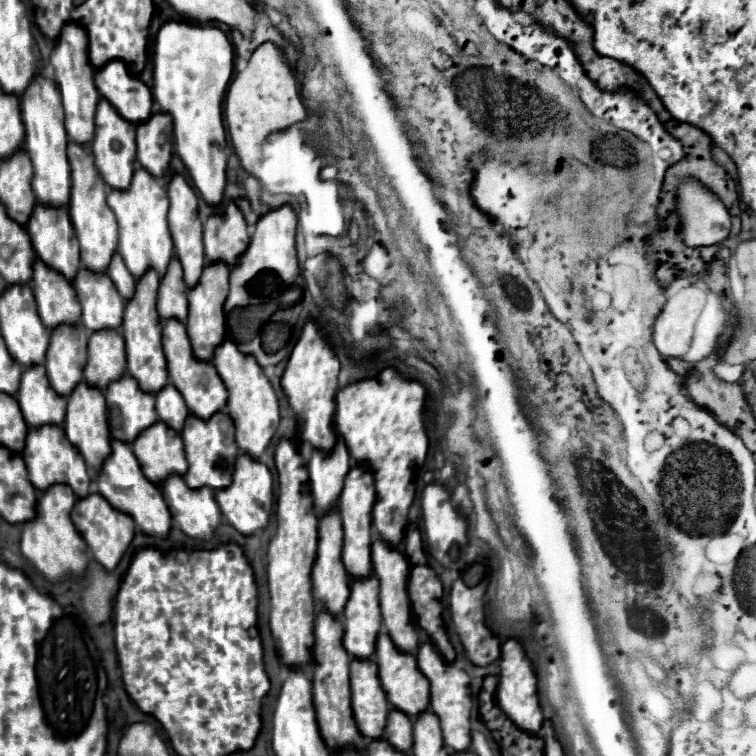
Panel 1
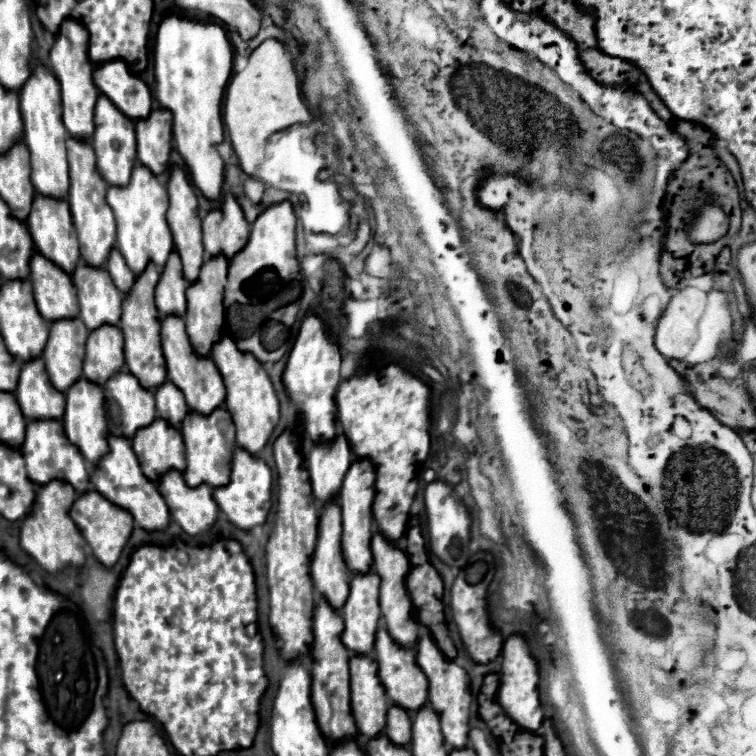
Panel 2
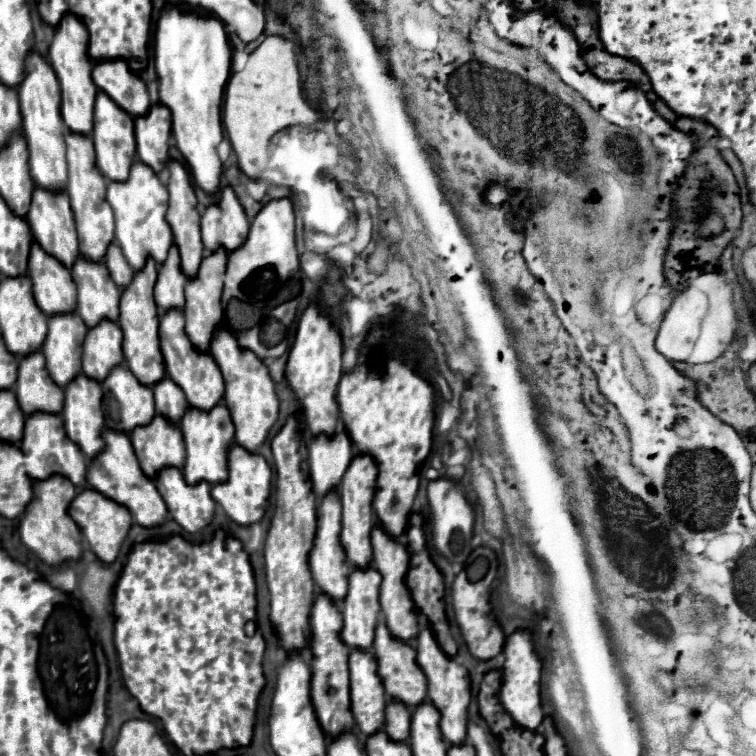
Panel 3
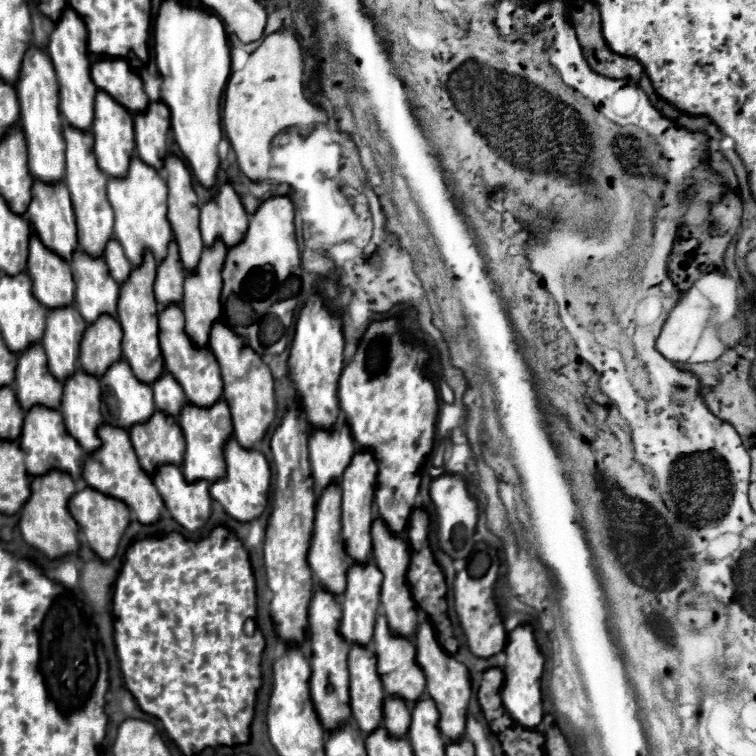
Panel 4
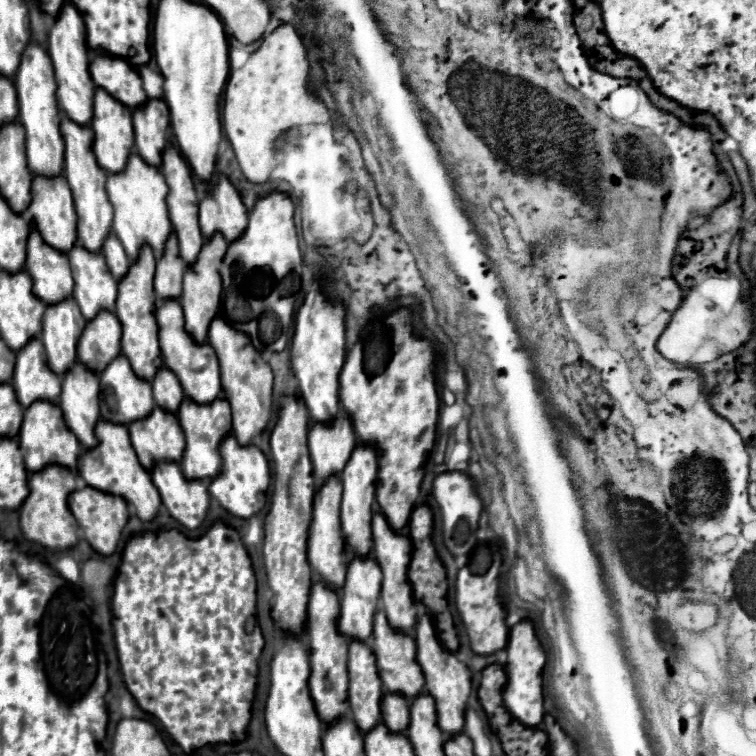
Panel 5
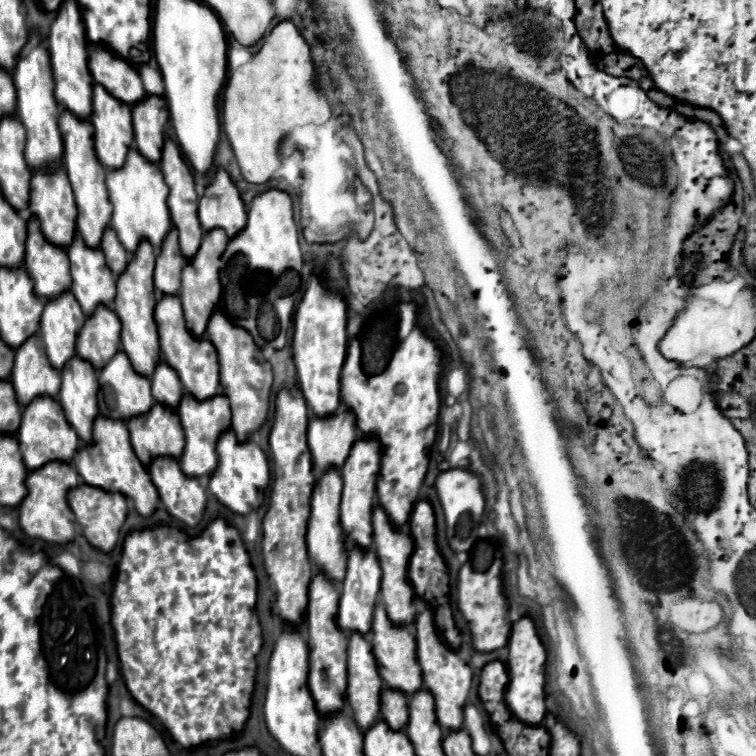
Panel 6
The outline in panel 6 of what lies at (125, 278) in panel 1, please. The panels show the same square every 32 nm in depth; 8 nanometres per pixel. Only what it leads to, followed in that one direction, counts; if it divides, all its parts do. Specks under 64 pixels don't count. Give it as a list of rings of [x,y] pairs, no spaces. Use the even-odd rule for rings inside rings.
[[[108,226],[108,228],[104,230],[100,248],[102,248],[104,256],[106,256],[108,268],[114,272],[114,276],[118,276],[118,274],[126,268],[126,264],[128,264],[128,252],[126,252],[126,248],[122,246],[122,242],[118,240],[116,232],[112,230],[112,226]]]

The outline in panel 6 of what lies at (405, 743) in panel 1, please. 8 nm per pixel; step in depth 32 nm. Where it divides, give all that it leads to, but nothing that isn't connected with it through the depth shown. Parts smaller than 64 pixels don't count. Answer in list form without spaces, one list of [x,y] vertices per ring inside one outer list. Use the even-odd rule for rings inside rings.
[[[382,688],[380,714],[392,730],[402,730],[408,722],[408,702],[404,692],[392,692],[392,688]]]

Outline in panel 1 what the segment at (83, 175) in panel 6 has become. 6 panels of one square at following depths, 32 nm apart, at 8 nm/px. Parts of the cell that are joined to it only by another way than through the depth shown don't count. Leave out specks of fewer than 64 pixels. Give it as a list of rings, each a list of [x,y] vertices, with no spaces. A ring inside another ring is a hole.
[[[68,142],[68,162],[70,162],[70,220],[76,230],[76,238],[80,242],[80,262],[82,266],[94,272],[106,272],[110,258],[118,246],[118,224],[114,212],[106,204],[108,186],[100,178],[98,170],[94,168],[94,154],[90,148],[80,144]]]

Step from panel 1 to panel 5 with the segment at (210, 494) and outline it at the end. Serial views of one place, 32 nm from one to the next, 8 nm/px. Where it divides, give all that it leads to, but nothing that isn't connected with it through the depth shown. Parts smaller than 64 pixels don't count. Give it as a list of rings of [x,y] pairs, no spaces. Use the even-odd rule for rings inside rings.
[[[156,464],[150,478],[172,518],[188,530],[204,522],[208,512],[208,488],[200,480],[184,480],[178,464]]]

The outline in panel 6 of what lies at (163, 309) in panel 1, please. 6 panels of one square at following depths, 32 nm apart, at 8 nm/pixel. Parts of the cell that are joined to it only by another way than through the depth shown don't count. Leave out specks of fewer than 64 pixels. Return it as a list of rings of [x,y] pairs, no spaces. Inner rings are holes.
[[[170,226],[170,232],[166,234],[160,246],[160,254],[156,256],[154,288],[160,294],[178,294],[182,266],[184,266],[184,256],[178,246],[178,230],[176,226]]]

